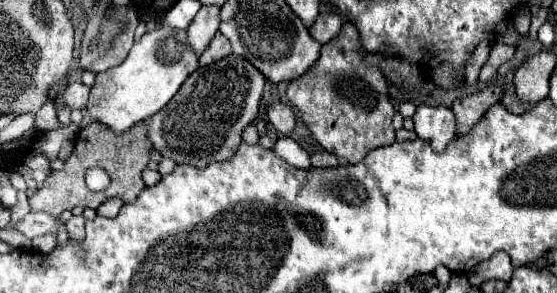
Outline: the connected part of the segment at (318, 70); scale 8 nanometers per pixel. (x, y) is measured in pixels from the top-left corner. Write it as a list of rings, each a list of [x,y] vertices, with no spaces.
[[[345,21],[339,37],[323,45],[319,61],[287,87],[287,99],[299,109],[303,123],[317,143],[351,165],[359,163],[369,151],[395,141],[395,129],[391,125],[395,111],[387,97],[387,79],[377,65],[365,61],[361,49],[357,29]]]

